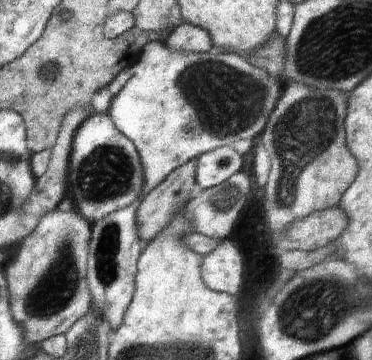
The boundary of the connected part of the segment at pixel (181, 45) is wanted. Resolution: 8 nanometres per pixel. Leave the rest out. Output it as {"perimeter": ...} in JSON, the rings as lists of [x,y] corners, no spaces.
{"perimeter":[[[185,22],[170,31],[164,44],[172,51],[208,53],[214,50],[212,36],[208,31]]]}

